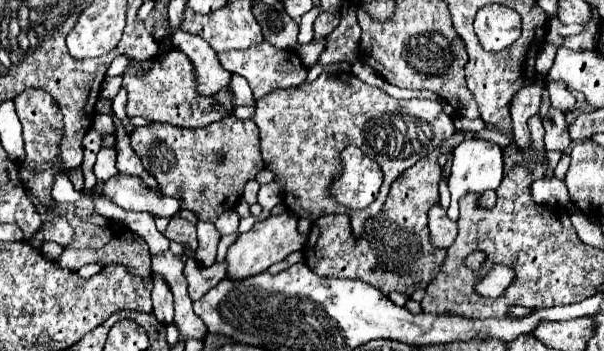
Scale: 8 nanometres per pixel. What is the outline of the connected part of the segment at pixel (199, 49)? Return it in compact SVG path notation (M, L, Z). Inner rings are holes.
M176 32L172 36L172 44L188 56L196 72L196 92L202 96L214 96L220 90L230 88L232 74L228 74L218 58L216 52L210 48L206 40L200 36L192 36L188 32Z

